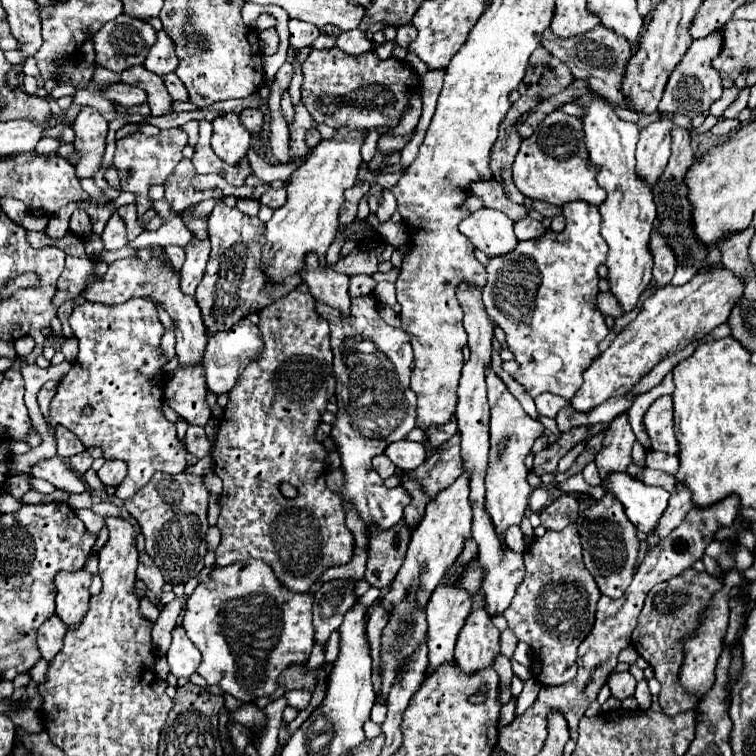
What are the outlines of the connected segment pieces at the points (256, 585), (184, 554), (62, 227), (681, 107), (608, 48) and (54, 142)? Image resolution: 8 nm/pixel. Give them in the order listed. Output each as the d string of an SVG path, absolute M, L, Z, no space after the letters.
M249 558L229 566L215 566L211 574L199 578L195 592L187 600L187 612L183 618L183 630L203 656L197 674L241 702L255 702L257 698L271 696L277 690L277 678L285 668L309 660L313 650L311 604L311 594L295 594L285 588L263 560Z
M181 472L177 476L157 474L135 496L125 500L127 512L137 520L143 536L145 550L161 570L169 584L185 584L203 570L207 552L207 498L209 492L201 476Z
M71 202L71 204L63 206L57 214L53 214L53 216L49 218L49 224L47 224L47 228L45 228L45 234L53 236L53 238L63 238L63 236L67 236L67 232L69 232L69 228L67 228L69 216L71 216L73 210L77 208L77 204L79 204L79 202Z
M711 32L709 36L695 40L691 44L689 52L683 56L683 60L677 64L677 68L669 76L665 94L659 104L659 112L675 112L675 114L683 114L687 118L693 118L693 116L699 116L705 110L709 110L709 106L723 92L721 78L711 68L711 60L713 60L713 56L717 56L717 52L721 52L721 34L719 32Z
M597 26L581 36L575 36L575 38L559 38L553 34L551 28L547 28L543 32L541 46L547 48L549 52L553 52L553 56L557 56L559 60L565 60L565 64L569 64L573 76L587 80L589 88L593 92L597 92L597 94L601 92L603 98L609 98L611 102L617 102L619 106L627 108L625 98L621 96L621 76L623 76L625 64L631 56L631 46L625 38L617 36L615 32L611 32L605 26Z
M41 138L39 142L37 142L37 152L39 154L51 154L51 152L57 152L57 148L61 146L61 140L57 140L57 138Z

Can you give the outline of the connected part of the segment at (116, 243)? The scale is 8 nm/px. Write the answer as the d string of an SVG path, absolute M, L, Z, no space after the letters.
M115 212L111 216L111 220L107 222L105 226L105 232L101 234L101 240L103 240L103 250L109 252L109 250L117 250L117 248L123 248L127 244L127 230L125 230L125 222L119 218L119 214Z

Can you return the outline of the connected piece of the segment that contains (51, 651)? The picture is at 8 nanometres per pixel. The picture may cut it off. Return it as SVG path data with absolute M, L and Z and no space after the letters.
M51 616L37 634L37 644L39 644L39 652L41 658L51 662L55 658L55 654L61 650L63 646L63 636L65 636L67 628L61 624L61 620L57 620L57 616Z

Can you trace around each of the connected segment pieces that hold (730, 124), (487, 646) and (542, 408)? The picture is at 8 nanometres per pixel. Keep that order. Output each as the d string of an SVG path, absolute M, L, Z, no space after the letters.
M719 120L719 122L711 128L711 132L713 132L713 134L729 134L729 132L733 132L735 128L739 128L739 122L737 122L737 120Z
M473 610L455 646L455 664L459 670L475 674L493 666L499 656L499 636L501 632L493 626L489 616L485 616L485 610Z
M541 394L535 398L535 406L537 406L537 412L541 416L547 416L547 418L555 418L555 414L567 406L569 402L565 398L559 398L559 396L553 396L553 394Z

